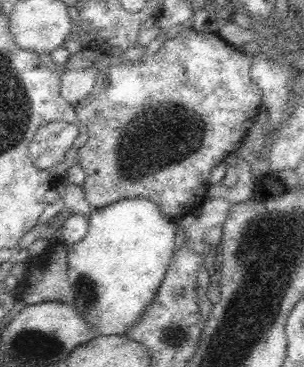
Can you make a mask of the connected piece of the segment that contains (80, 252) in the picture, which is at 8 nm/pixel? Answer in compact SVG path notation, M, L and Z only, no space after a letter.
M145 198L118 200L102 210L94 209L90 215L86 236L80 242L68 245L67 271L75 296L73 305L98 334L124 335L152 304L168 267L175 261L174 238L179 232L178 226L166 218L154 202Z

